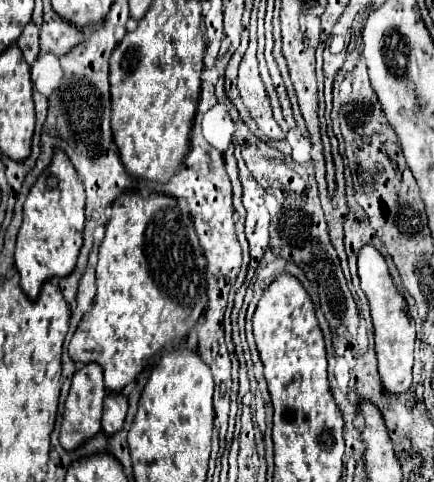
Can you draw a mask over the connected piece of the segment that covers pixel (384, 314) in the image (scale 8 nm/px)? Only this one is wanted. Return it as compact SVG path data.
M365 246L359 250L357 258L359 266L359 278L361 278L361 290L365 292L371 308L371 318L375 326L375 350L377 350L377 360L379 360L379 374L383 380L383 386L393 392L401 394L407 392L411 386L411 368L413 368L413 348L415 348L415 324L411 316L407 314L407 302L405 298L397 292L385 258L371 246Z

